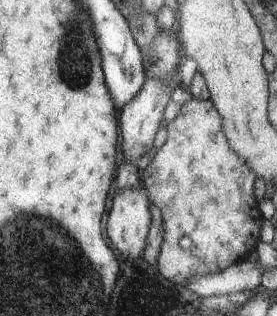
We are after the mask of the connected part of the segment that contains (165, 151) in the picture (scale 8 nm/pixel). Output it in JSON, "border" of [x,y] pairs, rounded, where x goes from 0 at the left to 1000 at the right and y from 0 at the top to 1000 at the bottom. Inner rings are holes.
{"border":[[[747,313],[679,316],[643,367],[603,399],[606,437],[588,462],[545,481],[545,513],[513,544],[513,582],[545,646],[588,687],[588,759],[567,820],[563,854],[628,899],[664,902],[704,864],[787,864],[838,835],[884,823],[881,810],[931,788],[939,759],[939,671],[910,614],[928,566],[881,506],[866,506],[823,468],[823,449],[798,405],[798,370]]]}

